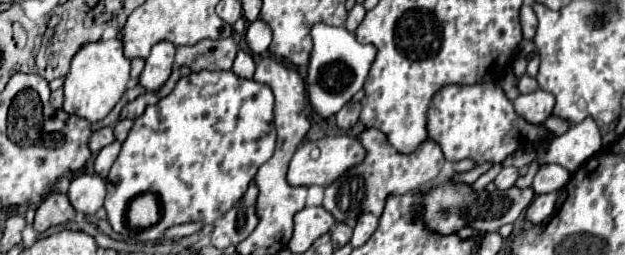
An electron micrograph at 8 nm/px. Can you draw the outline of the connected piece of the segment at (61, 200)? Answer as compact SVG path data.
M49 193L43 203L37 207L37 213L35 213L35 231L43 233L45 229L53 227L53 225L61 225L61 223L67 223L75 217L75 209L71 207L67 195L63 193Z

